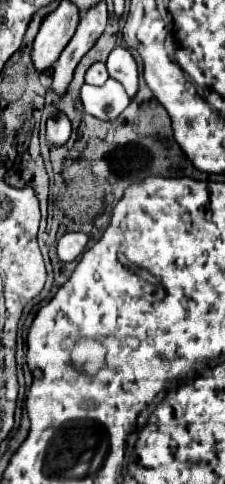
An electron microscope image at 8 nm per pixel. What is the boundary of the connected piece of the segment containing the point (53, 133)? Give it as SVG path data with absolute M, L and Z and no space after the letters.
M58 112L56 116L48 118L48 122L46 122L46 136L48 136L48 140L52 144L56 144L56 146L64 144L68 140L70 132L72 132L70 120L68 120L68 116L64 112Z

